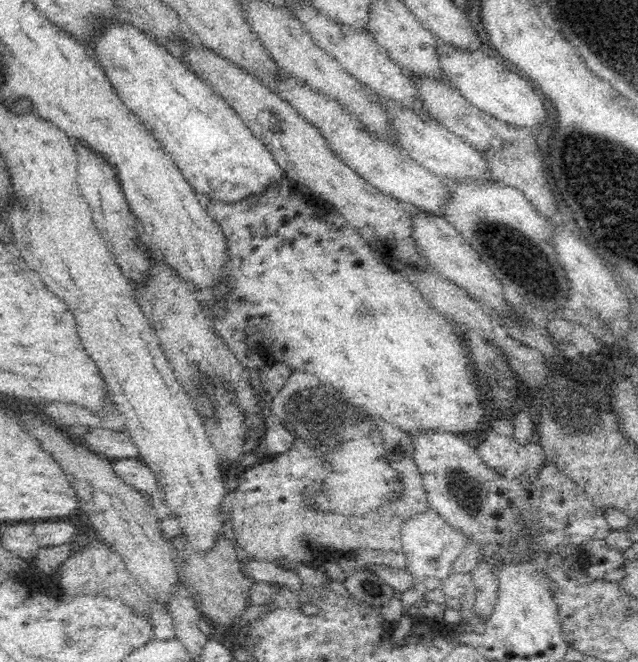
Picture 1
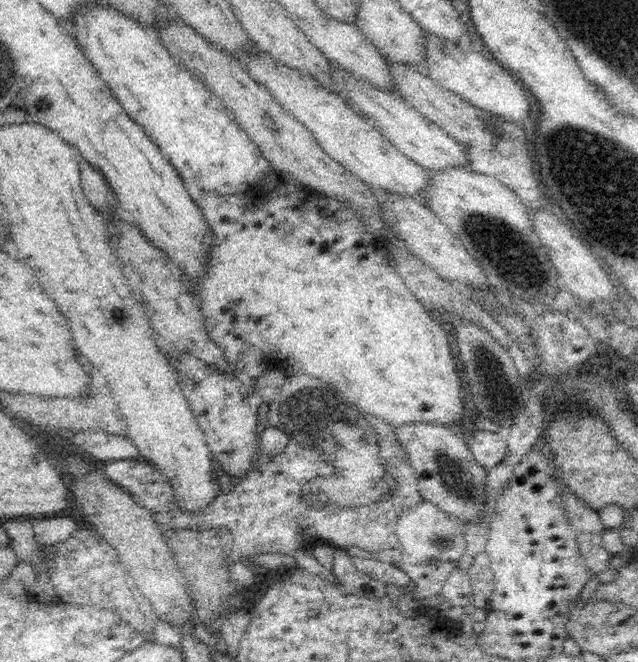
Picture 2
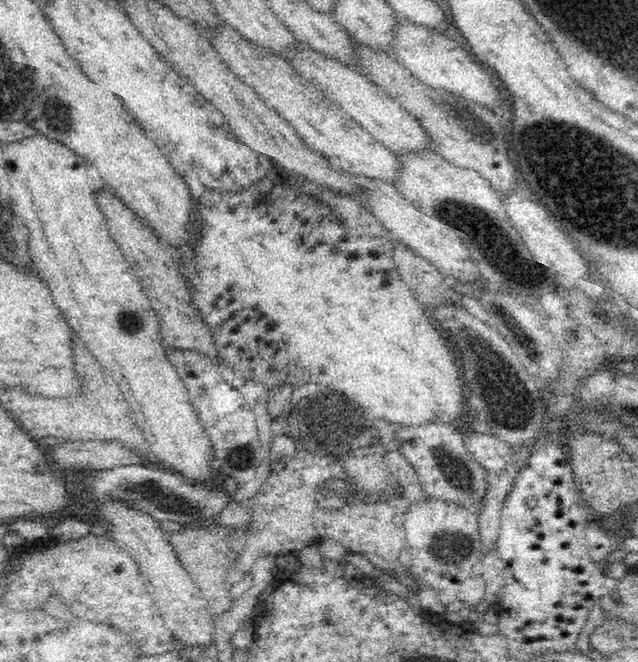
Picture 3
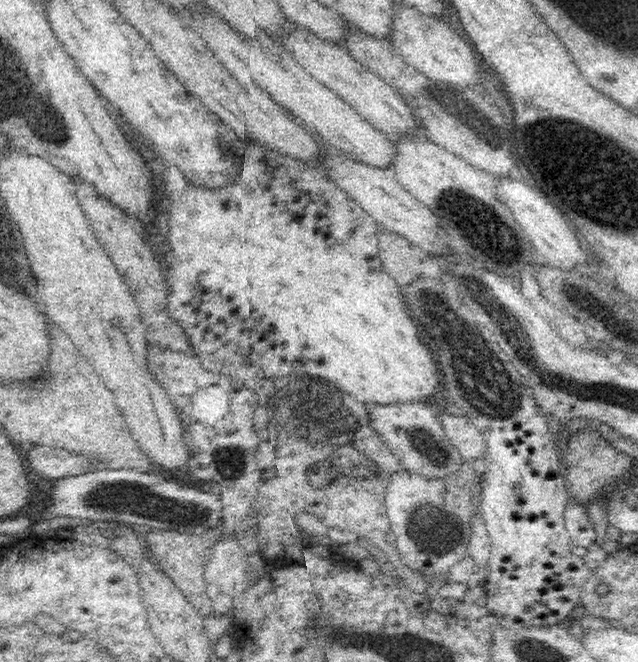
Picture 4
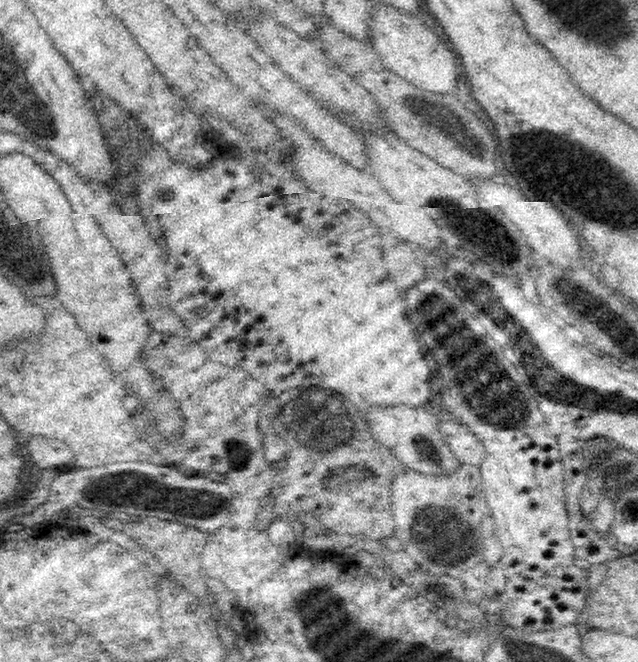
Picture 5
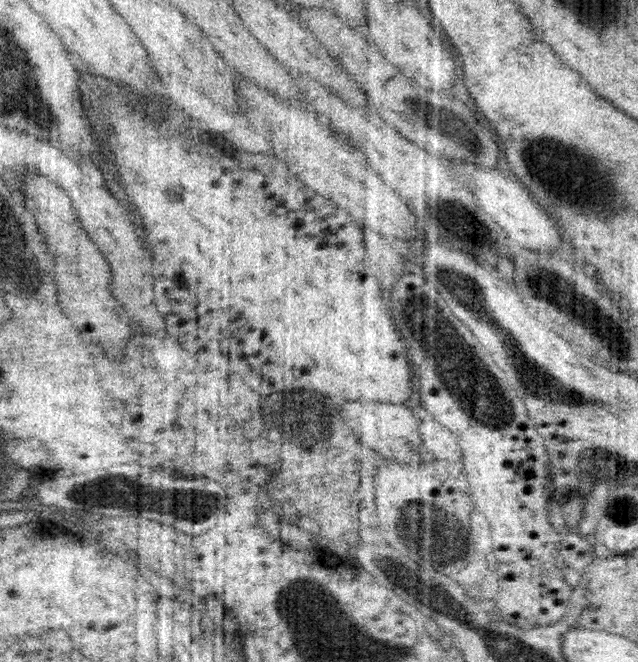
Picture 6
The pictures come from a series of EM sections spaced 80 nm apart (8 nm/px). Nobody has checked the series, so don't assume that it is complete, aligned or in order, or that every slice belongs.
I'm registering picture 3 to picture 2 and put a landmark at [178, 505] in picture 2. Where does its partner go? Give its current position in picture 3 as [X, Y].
[190, 510]

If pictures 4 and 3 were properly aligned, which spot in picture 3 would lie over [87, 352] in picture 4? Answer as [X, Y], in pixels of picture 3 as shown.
[98, 348]

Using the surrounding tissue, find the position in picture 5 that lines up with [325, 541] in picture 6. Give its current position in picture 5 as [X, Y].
[334, 540]

